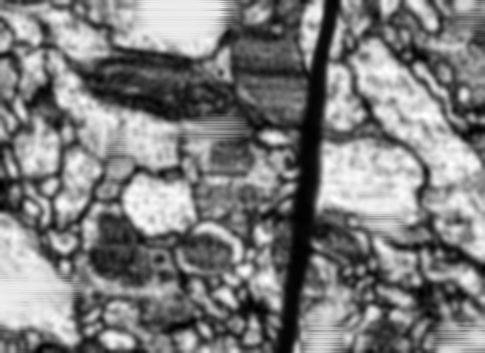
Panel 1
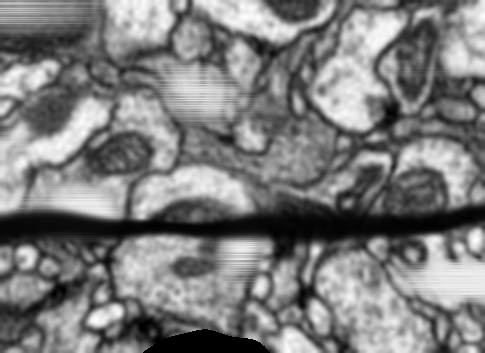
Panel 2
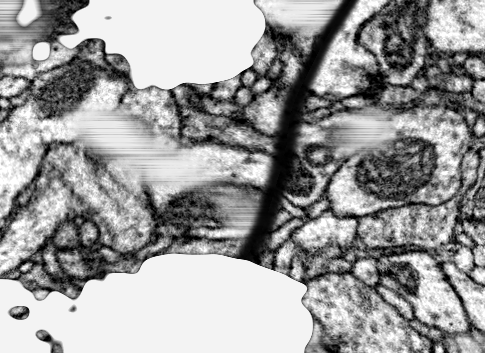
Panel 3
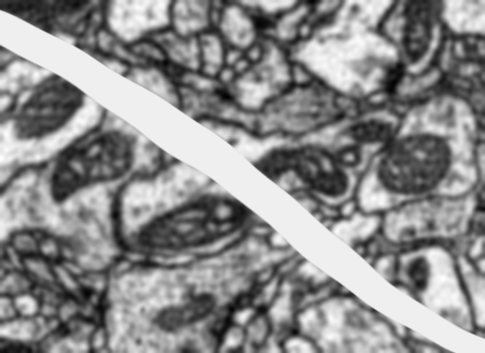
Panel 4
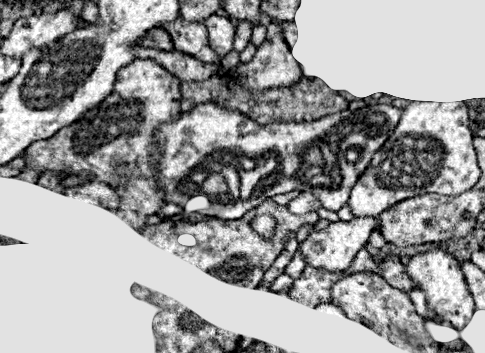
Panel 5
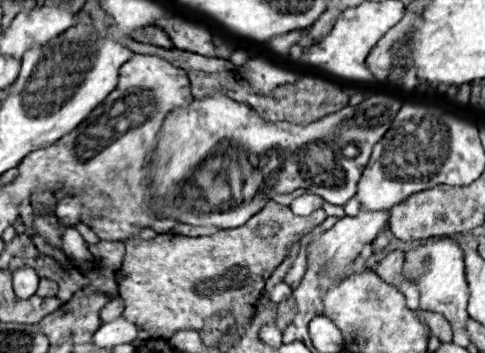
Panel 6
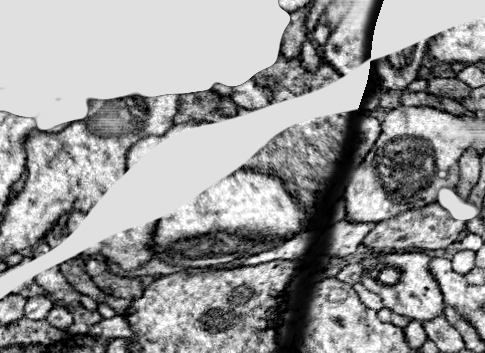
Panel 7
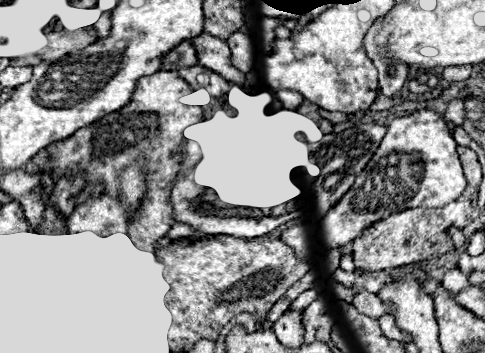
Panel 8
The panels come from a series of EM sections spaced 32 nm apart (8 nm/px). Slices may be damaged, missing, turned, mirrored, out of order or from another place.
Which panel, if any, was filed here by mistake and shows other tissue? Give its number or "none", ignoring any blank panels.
1

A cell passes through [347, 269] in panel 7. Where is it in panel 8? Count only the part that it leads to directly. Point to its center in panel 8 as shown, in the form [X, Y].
[364, 302]

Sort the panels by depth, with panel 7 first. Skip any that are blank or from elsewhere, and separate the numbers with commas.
7, 2, 3, 4, 6, 5, 8

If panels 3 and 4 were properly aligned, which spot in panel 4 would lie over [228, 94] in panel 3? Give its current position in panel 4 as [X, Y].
[214, 72]

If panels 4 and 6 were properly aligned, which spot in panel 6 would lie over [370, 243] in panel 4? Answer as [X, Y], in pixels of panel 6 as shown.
[378, 240]

